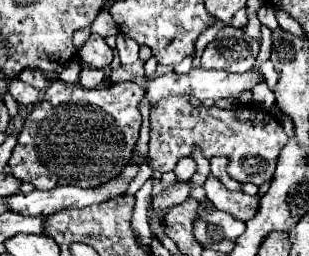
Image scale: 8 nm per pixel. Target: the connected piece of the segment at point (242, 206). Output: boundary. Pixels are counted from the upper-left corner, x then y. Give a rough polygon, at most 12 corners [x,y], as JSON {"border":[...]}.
{"border":[[213,173],[203,189],[219,211],[239,221],[257,213],[257,197],[229,191]]}

